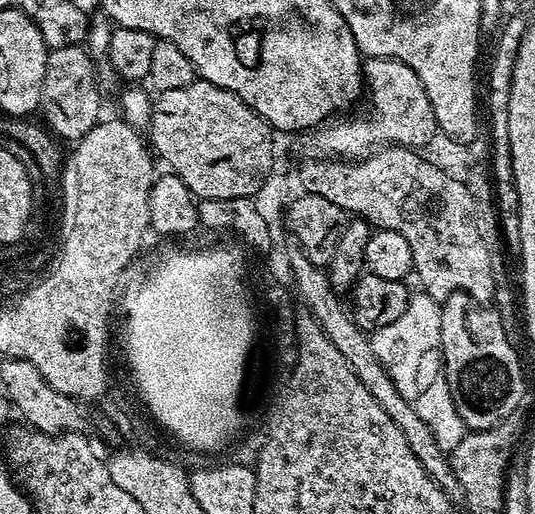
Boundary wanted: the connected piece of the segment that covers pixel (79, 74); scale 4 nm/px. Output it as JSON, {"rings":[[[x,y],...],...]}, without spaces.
{"rings":[[[82,45],[47,51],[39,110],[41,115],[43,114],[42,121],[46,129],[56,139],[78,140],[101,121],[99,82],[95,79],[95,66],[97,66],[96,59],[92,58]]]}

